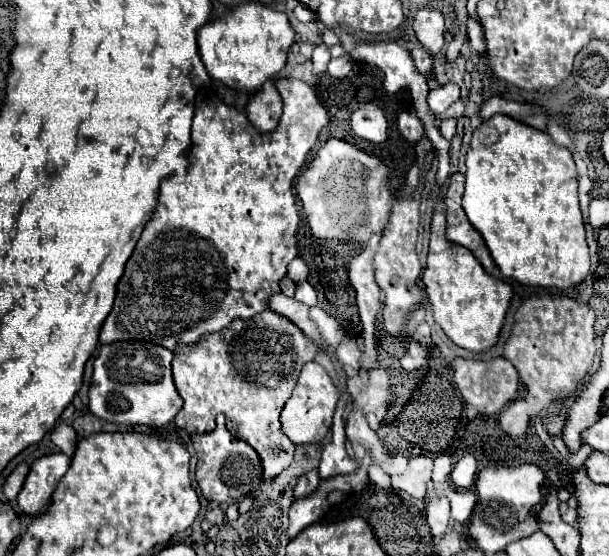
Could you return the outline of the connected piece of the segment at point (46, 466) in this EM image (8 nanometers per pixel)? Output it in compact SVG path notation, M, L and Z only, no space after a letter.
M61 452L39 458L25 478L23 490L17 496L17 506L25 514L37 514L51 500L51 494L61 476L67 472L69 462L71 458Z

